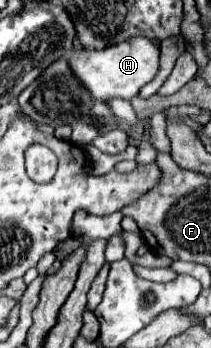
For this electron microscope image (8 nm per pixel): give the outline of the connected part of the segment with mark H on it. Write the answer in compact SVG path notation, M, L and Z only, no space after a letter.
M131 37L105 49L75 47L69 59L69 67L73 75L79 79L79 83L91 93L93 101L99 103L109 103L111 99L131 101L139 93L139 89L155 77L159 69L159 47L145 37Z

